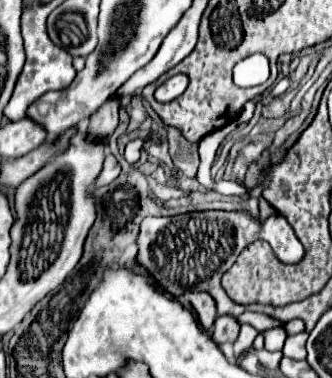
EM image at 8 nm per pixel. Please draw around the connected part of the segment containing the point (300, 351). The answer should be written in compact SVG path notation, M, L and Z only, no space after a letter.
M300 332L300 334L294 334L294 336L288 336L286 338L286 344L284 344L284 356L290 356L294 360L306 360L306 338L308 338L308 332Z

